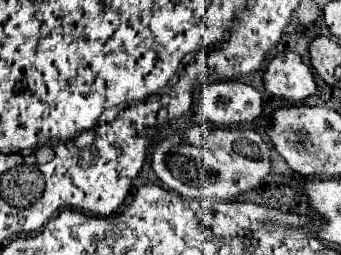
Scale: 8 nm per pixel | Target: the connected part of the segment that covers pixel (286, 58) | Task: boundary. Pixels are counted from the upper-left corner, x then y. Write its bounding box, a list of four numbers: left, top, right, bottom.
[263,50,315,102]

